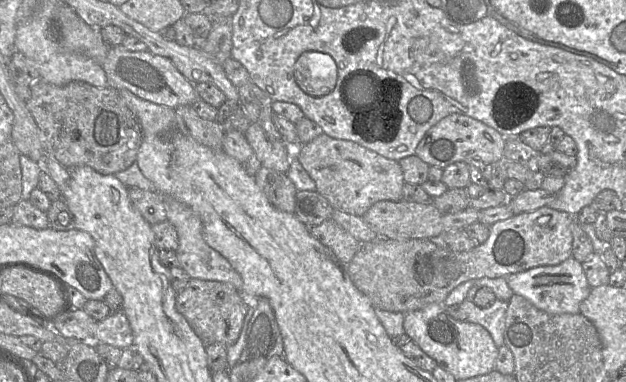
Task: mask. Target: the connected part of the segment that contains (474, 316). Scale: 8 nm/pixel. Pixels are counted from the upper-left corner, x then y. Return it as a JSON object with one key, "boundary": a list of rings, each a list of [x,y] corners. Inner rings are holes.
{"boundary":[[[465,299],[460,305],[466,313],[466,321],[483,326],[499,348],[505,345],[504,331],[508,304],[509,302],[497,299],[492,306],[480,308],[474,302]]]}

